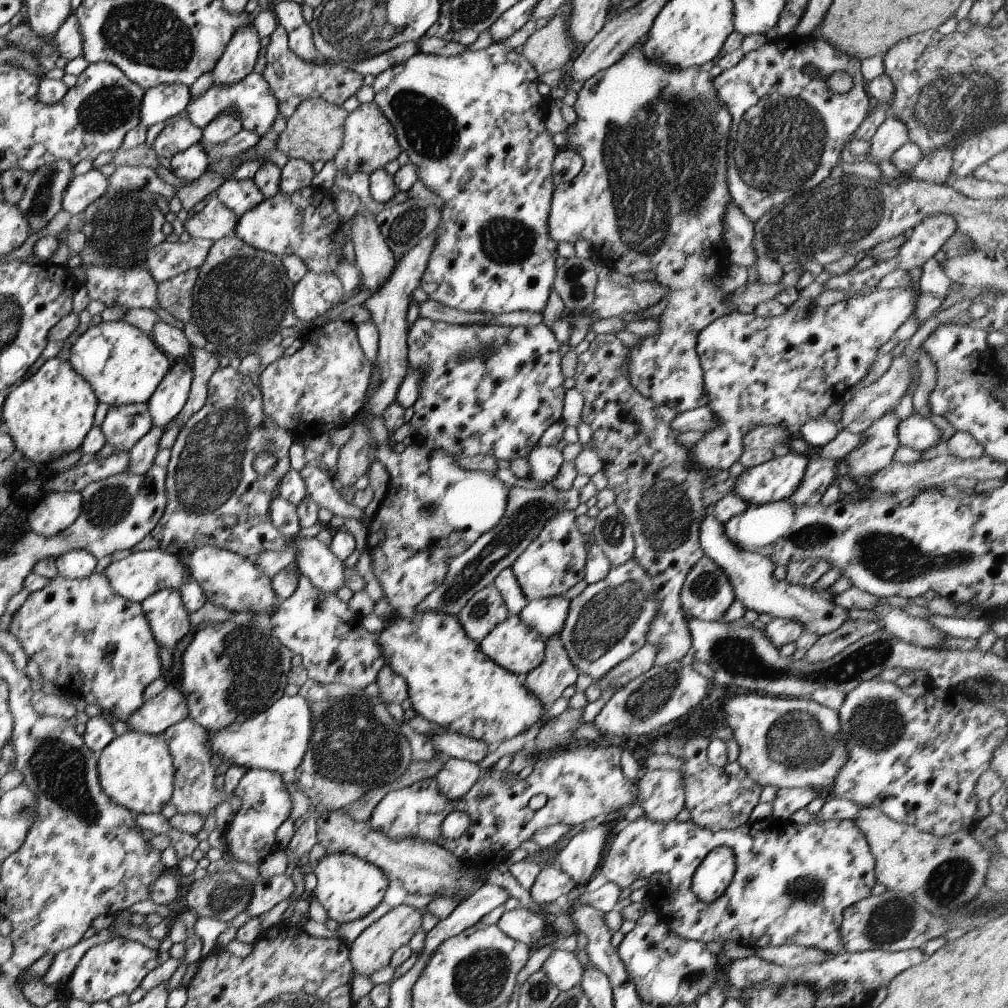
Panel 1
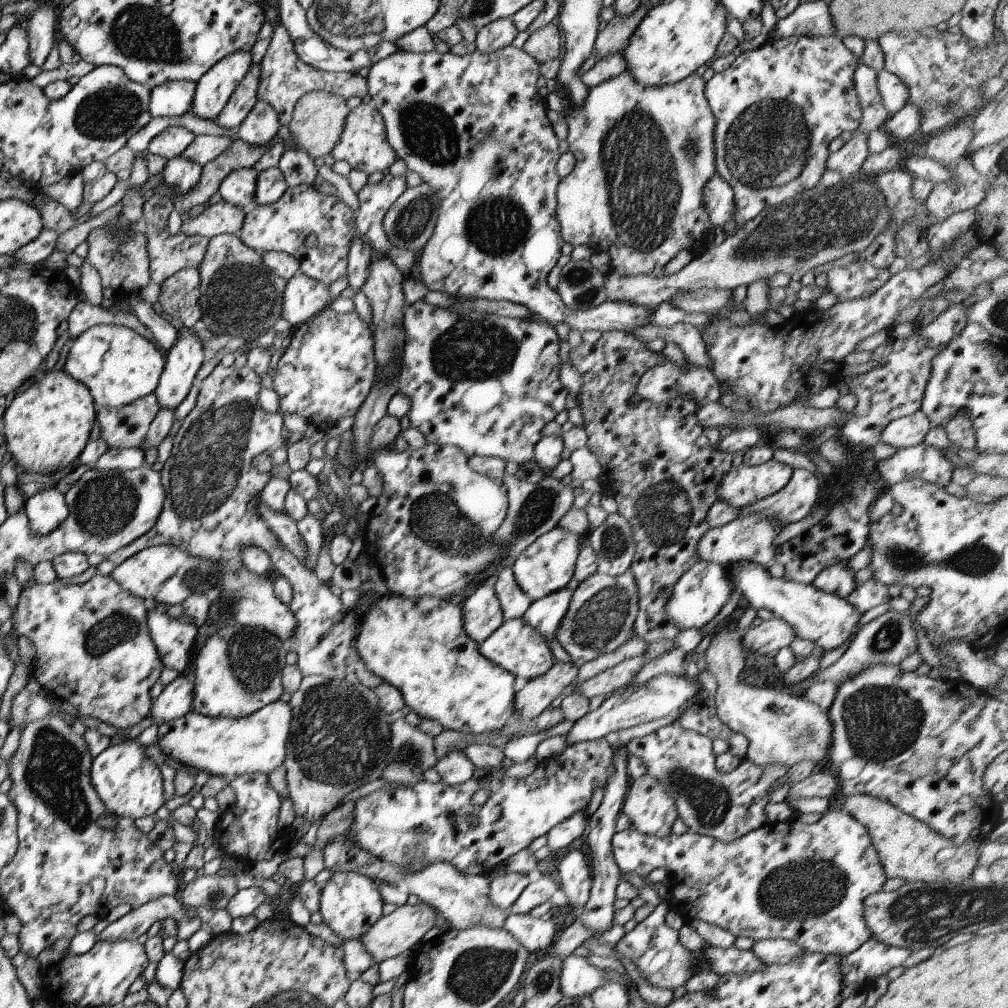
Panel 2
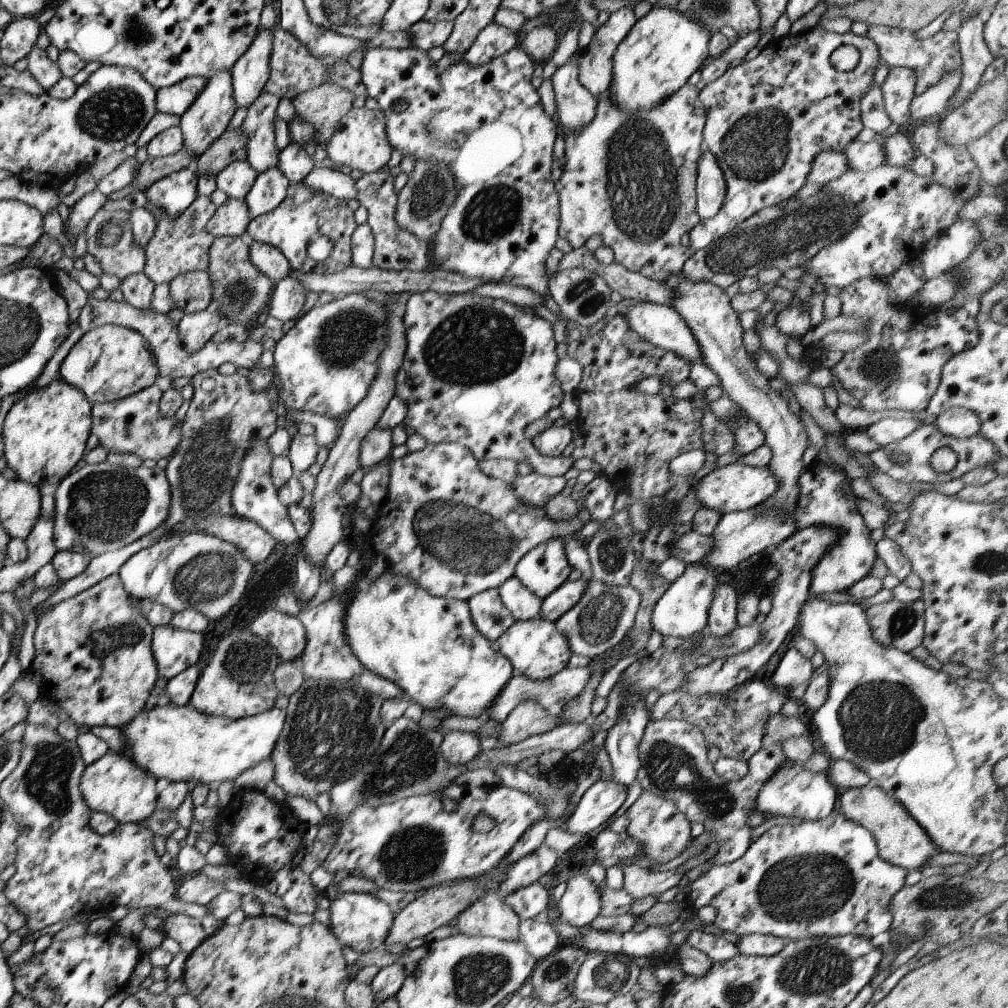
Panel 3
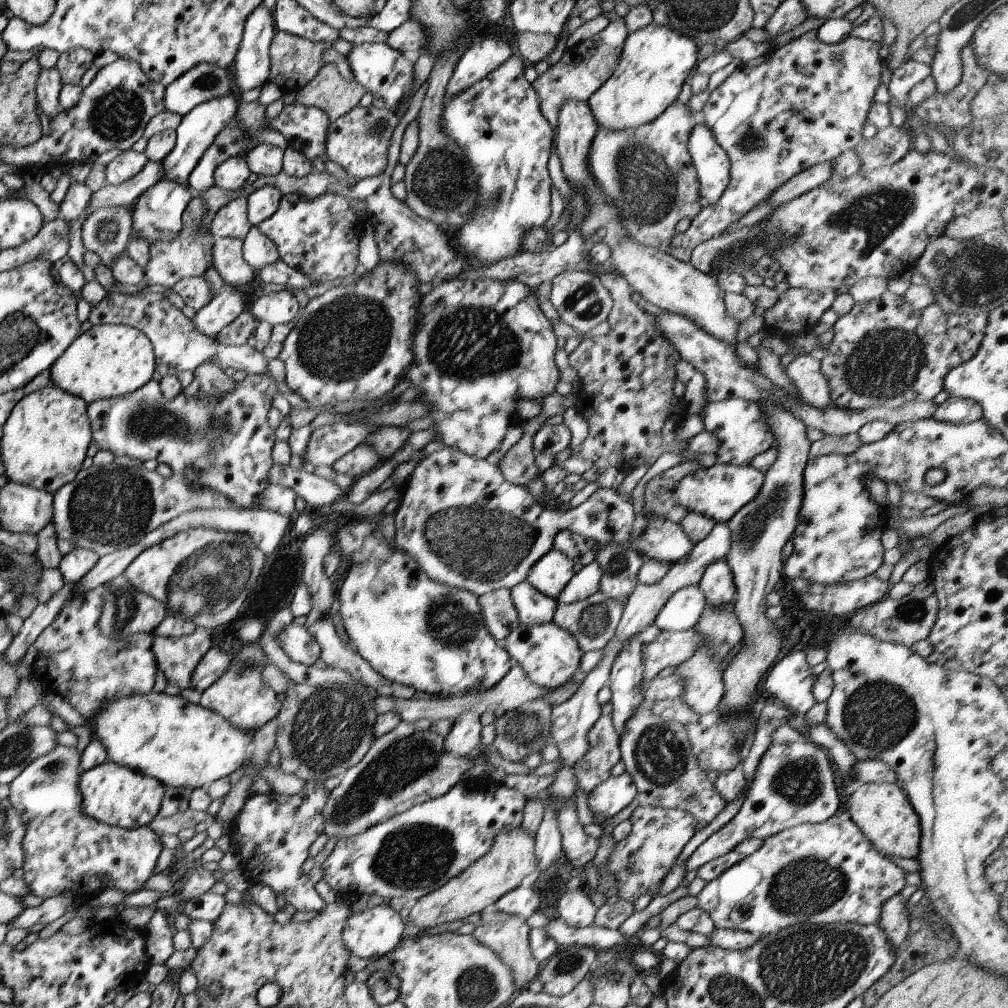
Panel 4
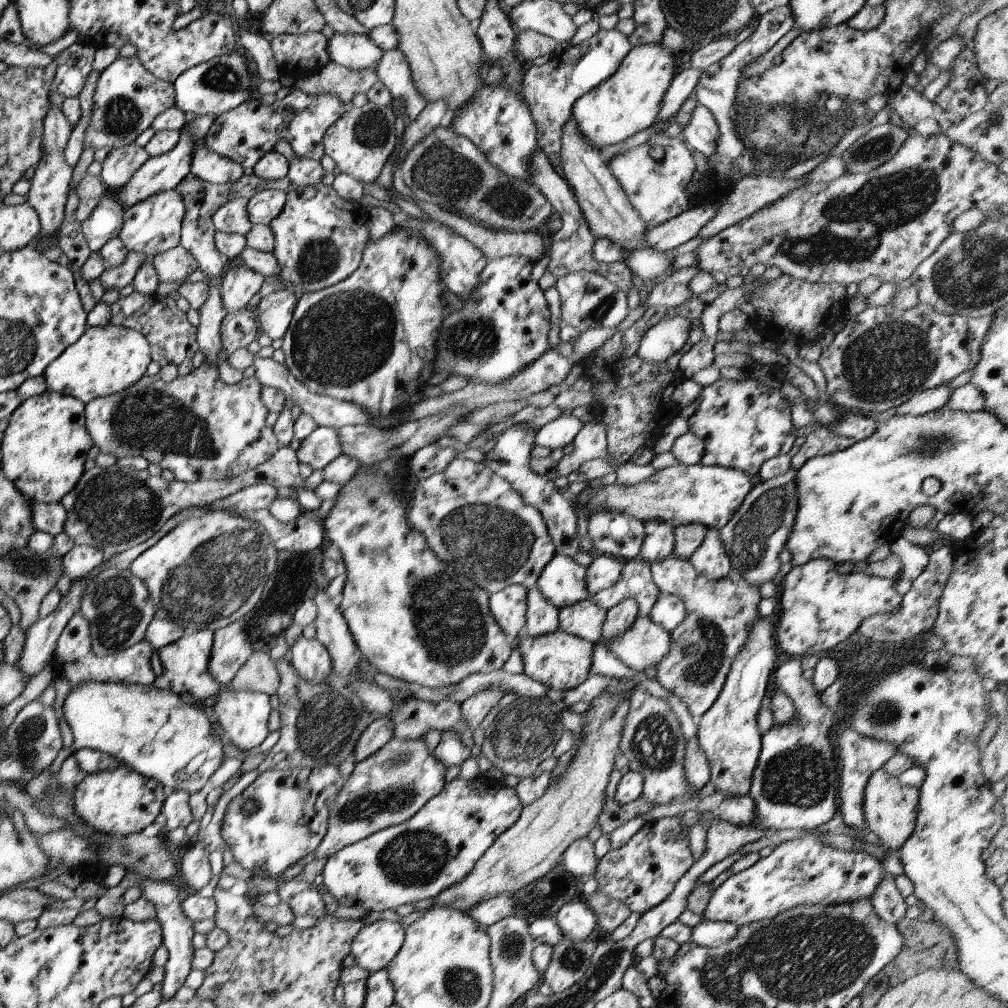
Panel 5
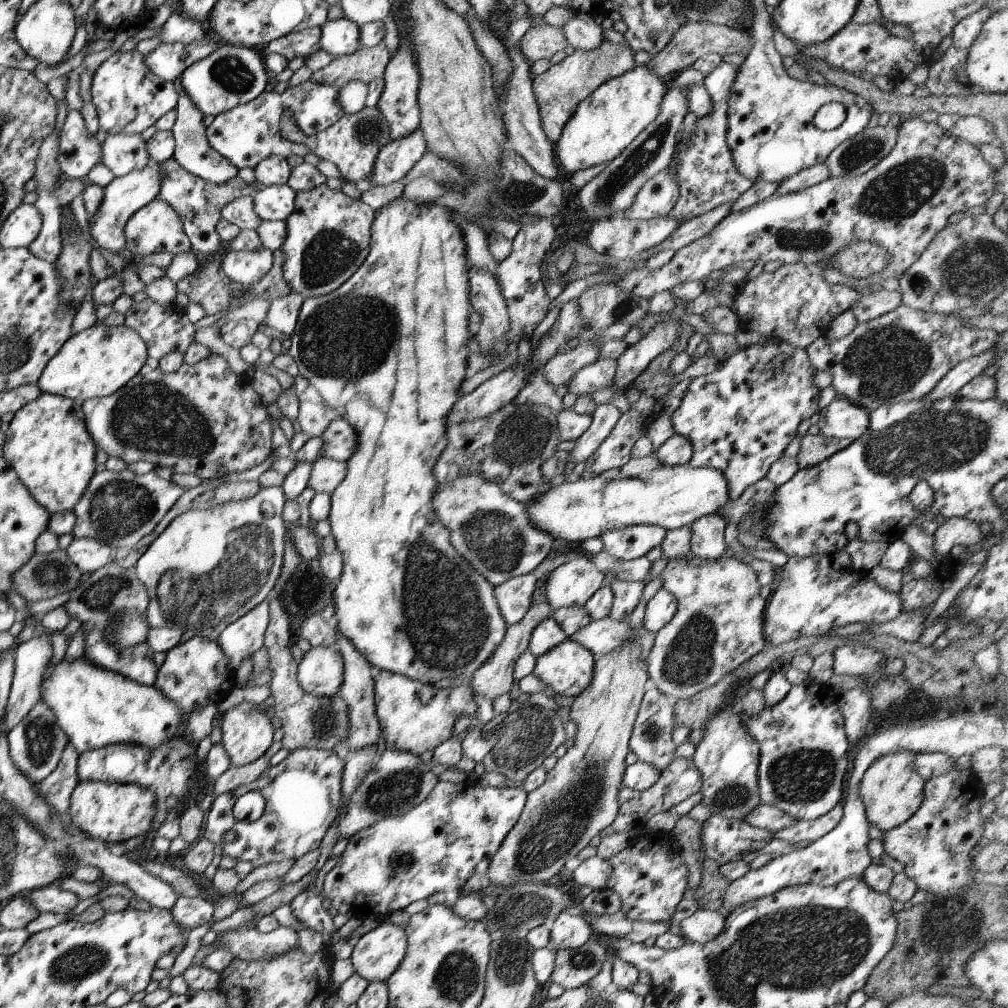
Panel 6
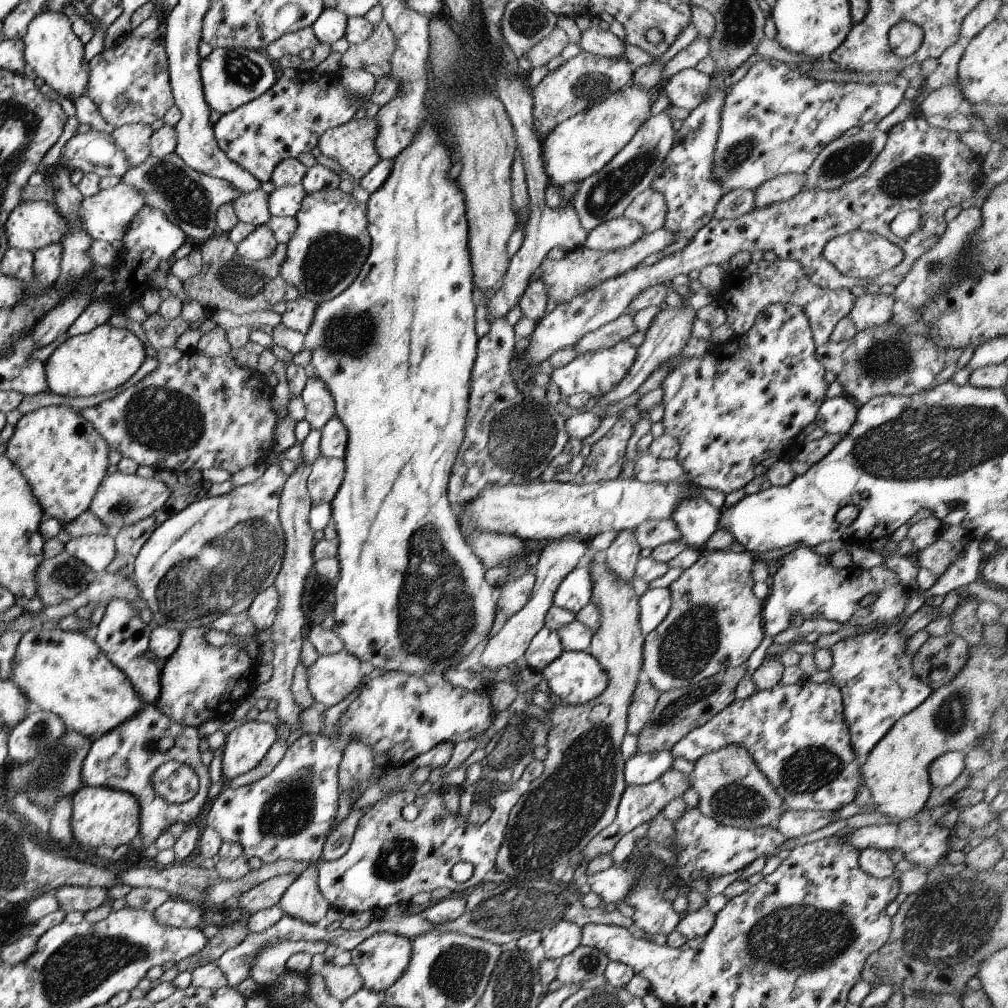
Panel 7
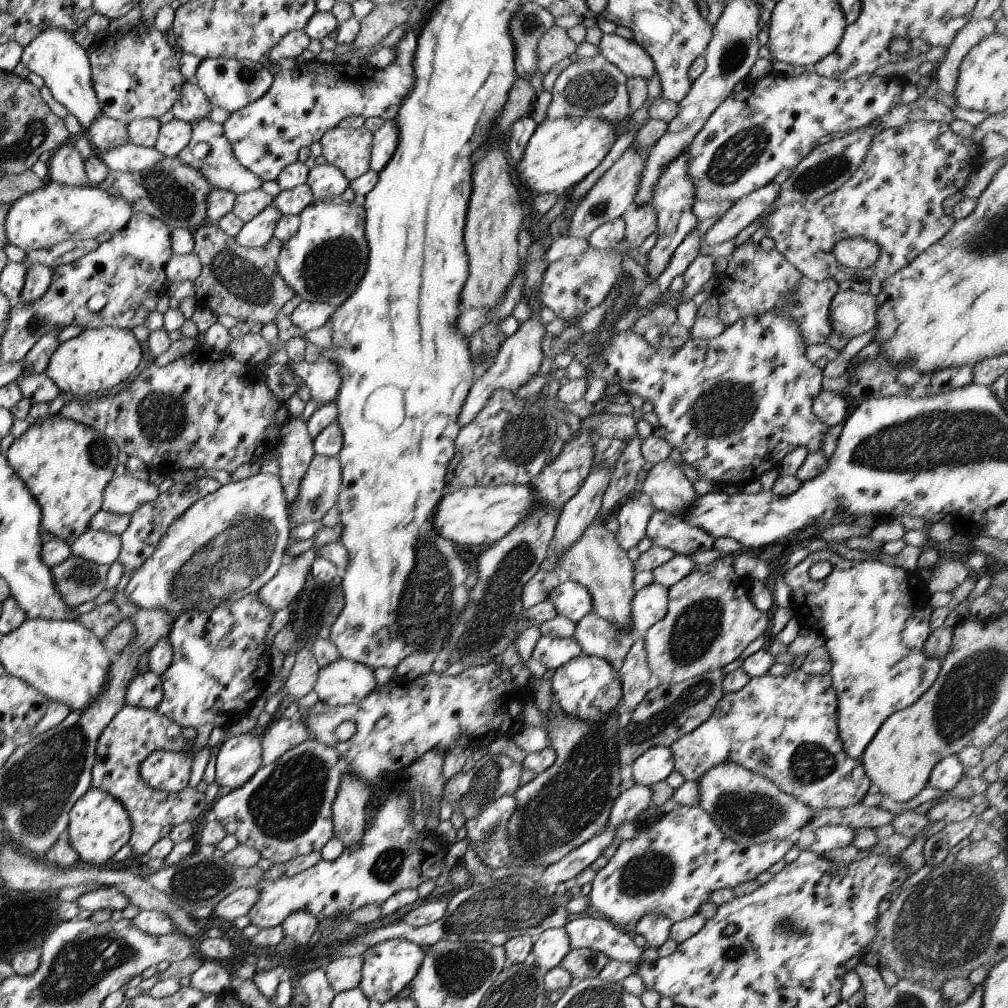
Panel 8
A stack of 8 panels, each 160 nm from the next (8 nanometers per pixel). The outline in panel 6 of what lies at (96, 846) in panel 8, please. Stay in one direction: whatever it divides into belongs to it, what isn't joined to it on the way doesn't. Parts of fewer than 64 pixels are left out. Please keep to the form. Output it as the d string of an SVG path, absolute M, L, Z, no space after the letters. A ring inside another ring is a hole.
M78 781L70 794L67 815L75 828L92 839L99 839L104 843L121 843L143 834L149 828L154 813L154 793L149 789L141 788L133 783Z

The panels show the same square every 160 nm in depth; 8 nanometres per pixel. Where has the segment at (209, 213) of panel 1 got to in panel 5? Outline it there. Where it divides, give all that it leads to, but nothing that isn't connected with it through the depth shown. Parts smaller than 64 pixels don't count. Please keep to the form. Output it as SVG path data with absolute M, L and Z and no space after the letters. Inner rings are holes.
M237 197L222 204L212 216L215 231L245 235L252 227L246 213L247 199Z

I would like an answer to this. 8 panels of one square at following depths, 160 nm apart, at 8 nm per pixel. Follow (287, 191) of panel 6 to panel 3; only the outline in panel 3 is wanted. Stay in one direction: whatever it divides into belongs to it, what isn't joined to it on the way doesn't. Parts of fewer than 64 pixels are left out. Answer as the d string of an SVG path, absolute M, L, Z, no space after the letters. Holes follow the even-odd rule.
M275 166L259 173L243 200L251 219L273 210L286 195L288 180Z

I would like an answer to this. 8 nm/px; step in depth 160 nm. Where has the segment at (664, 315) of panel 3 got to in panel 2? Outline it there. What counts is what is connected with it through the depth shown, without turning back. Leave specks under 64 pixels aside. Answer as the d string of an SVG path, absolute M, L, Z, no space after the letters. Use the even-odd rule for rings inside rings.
M509 45L492 53L480 53L475 50L468 55L462 57L451 54L449 51L439 54L437 51L427 51L424 53L410 53L405 51L395 51L391 55L373 63L368 70L366 76L366 85L368 94L371 97L373 106L379 111L384 122L385 138L389 146L393 149L397 159L401 159L406 166L407 171L416 172L423 183L427 183L436 190L436 195L440 200L439 214L437 215L433 230L427 242L423 245L417 256L417 266L419 266L420 281L426 286L427 290L438 290L445 294L456 296L459 298L469 299L489 299L504 300L522 304L528 308L533 316L542 319L553 325L555 322L564 322L570 329L577 330L583 334L585 330L603 331L633 331L637 327L642 327L649 323L654 308L646 307L635 303L626 303L625 301L605 300L599 306L590 308L586 311L574 311L561 302L559 295L546 283L547 273L553 268L557 258L560 256L560 248L563 243L560 237L560 226L556 219L556 186L559 182L558 174L555 172L555 163L559 158L557 151L557 137L553 132L552 124L545 116L548 105L537 94L537 76L539 72L539 63L529 56L522 48ZM475 150L481 150L481 160L485 160L485 164L481 164L481 168L487 166L487 160L493 156L495 152L495 178L491 176L489 182L485 186L479 186L479 196L475 194L473 198L463 198L461 186L459 186L459 171L464 162L467 162L469 156L473 156Z

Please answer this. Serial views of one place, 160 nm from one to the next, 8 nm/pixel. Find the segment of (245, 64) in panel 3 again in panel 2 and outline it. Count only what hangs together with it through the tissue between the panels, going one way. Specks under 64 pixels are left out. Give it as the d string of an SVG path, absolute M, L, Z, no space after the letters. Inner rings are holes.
M251 63L246 75L239 81L230 94L227 104L217 115L216 125L224 129L237 129L240 122L247 116L250 108L256 103L256 88L260 77L260 65Z

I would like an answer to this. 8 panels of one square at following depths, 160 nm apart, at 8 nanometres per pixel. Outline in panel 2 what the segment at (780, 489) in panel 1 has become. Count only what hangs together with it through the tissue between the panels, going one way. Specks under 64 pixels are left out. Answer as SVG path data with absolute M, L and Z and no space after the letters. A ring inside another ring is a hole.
M772 458L760 465L741 463L724 474L716 486L716 500L740 509L778 491L791 474L789 466Z

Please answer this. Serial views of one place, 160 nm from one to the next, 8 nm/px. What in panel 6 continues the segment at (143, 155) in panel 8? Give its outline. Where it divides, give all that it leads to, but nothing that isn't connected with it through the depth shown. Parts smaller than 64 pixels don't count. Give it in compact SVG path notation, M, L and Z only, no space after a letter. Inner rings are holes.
M79 111L67 112L58 136L56 161L61 176L85 180L95 164L102 160L100 144L86 129Z

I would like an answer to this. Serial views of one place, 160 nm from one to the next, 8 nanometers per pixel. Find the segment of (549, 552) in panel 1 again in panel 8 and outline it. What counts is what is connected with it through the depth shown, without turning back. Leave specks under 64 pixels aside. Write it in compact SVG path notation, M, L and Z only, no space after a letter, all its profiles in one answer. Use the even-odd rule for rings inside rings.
M567 580L558 584L548 596L553 603L556 614L565 617L573 624L592 612L591 595L579 583Z

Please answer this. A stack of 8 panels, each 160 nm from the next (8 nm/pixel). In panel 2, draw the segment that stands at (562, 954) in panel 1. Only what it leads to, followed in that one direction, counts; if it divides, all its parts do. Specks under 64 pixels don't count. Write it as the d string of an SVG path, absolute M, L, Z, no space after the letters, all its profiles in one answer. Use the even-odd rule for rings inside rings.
M572 953L563 958L558 979L562 996L571 998L590 995L597 987L609 982L601 969Z

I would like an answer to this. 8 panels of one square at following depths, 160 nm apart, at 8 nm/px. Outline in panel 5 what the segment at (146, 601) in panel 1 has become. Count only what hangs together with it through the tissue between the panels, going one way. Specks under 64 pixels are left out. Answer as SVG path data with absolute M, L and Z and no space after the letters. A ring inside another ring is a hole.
M188 625L183 626L182 630L181 638L157 650L162 664L162 672L154 678L152 685L174 692L179 696L182 692L187 692L196 701L203 701L209 696L214 696L221 688L221 684L212 678L208 669L208 660L212 647L212 632L209 632L209 629L191 632Z

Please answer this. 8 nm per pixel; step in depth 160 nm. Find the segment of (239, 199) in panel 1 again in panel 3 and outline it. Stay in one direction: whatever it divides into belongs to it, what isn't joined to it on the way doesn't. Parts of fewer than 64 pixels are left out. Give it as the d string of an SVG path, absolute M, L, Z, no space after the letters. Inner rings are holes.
M245 160L230 162L213 177L216 188L224 192L228 198L243 199L256 176L256 172Z

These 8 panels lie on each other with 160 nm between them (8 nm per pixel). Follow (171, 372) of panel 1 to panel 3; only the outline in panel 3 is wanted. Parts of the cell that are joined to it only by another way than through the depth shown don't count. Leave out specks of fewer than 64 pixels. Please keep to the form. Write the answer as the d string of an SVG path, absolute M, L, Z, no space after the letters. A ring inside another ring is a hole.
M217 306L205 307L194 313L185 313L178 321L176 327L180 342L188 351L201 348L201 345L211 339L212 334L215 334L226 322L215 308Z

